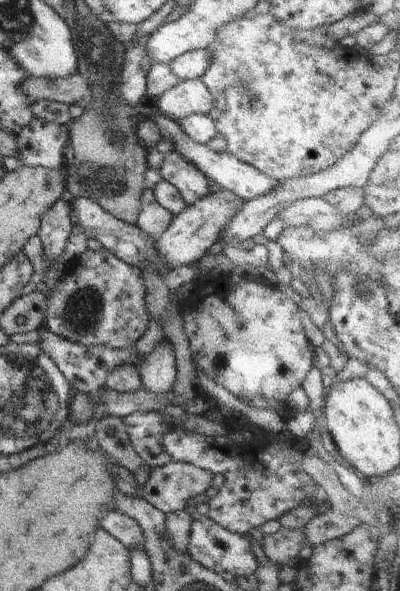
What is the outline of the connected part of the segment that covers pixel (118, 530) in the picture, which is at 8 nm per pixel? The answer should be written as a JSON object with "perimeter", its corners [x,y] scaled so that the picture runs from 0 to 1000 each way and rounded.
{"perimeter":[[[278,865],[253,878],[248,888],[323,931],[360,926],[365,917],[360,902],[345,885],[320,871],[308,871],[298,865]]]}

